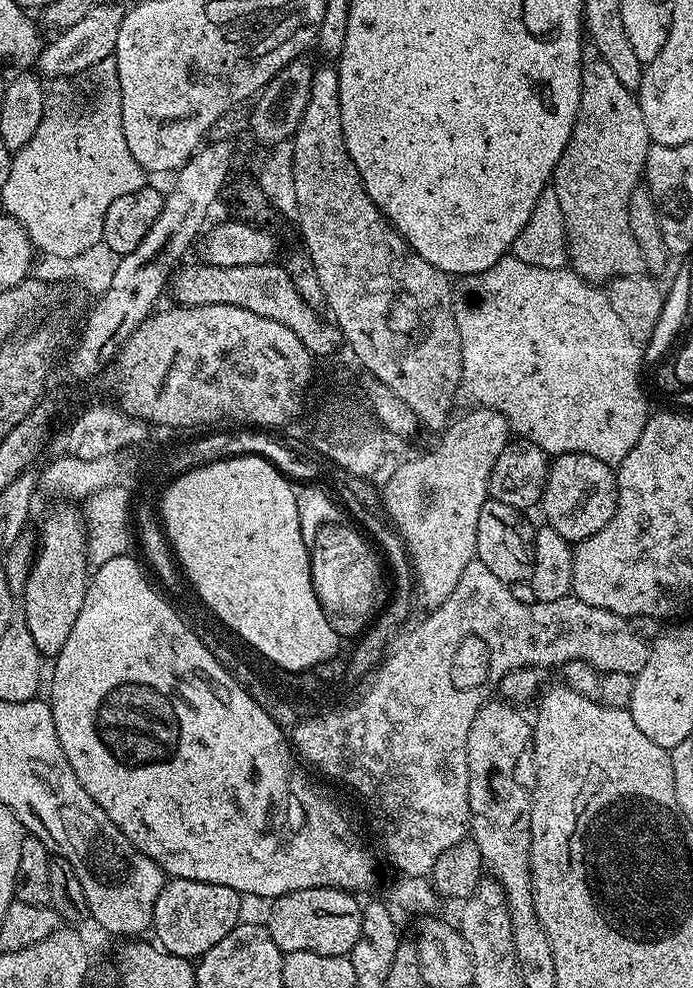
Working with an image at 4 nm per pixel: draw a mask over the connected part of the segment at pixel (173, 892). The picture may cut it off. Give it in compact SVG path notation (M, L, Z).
M169 879L162 894L158 894L158 902L154 902L151 931L156 932L155 943L175 956L204 956L210 946L222 942L222 938L226 938L226 934L230 934L230 930L241 923L240 900L242 901L241 893L230 886L197 880Z

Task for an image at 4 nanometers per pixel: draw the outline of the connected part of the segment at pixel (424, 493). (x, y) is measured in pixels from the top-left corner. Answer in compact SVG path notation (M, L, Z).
M479 406L473 409L465 416L457 415L449 423L439 437L440 445L433 452L401 462L390 482L386 482L382 488L387 519L392 521L395 531L400 533L404 541L404 547L408 549L408 559L412 561L419 595L420 592L424 595L429 609L439 608L442 602L446 602L446 598L450 598L450 594L454 594L454 586L458 586L462 570L466 570L469 562L476 559L478 514L490 499L490 470L494 462L498 462L498 454L502 454L502 450L506 450L510 443L510 429L502 414Z

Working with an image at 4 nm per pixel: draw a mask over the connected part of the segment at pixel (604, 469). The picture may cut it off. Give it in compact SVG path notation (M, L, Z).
M562 454L551 461L542 501L547 527L558 530L562 538L579 542L598 534L616 513L616 474L611 464L598 462L590 454Z

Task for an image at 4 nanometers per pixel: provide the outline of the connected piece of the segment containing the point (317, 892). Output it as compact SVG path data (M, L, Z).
M307 888L277 896L271 901L272 909L266 919L270 938L283 953L310 950L314 954L348 956L362 934L364 909L356 900L359 899L343 888Z

